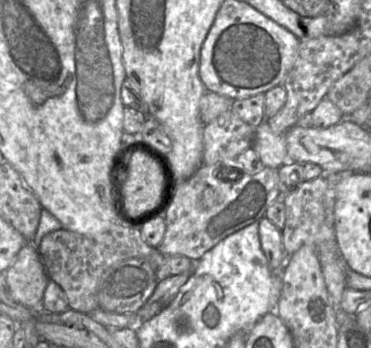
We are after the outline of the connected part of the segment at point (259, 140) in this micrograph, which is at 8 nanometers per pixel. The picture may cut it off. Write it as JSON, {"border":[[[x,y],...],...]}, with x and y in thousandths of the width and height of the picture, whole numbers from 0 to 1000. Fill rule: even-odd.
{"border":[[[717,345],[687,371],[679,425],[714,480],[749,486],[776,466],[765,385],[741,385]]]}

